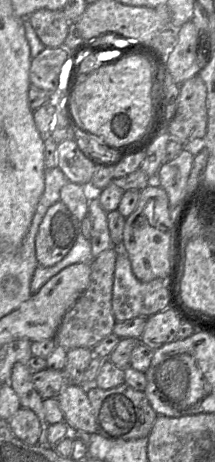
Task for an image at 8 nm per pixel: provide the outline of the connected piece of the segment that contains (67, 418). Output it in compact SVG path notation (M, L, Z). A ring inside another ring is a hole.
M68 382L57 396L57 400L64 415L64 422L69 427L89 434L97 432L96 419L86 394L86 387Z

